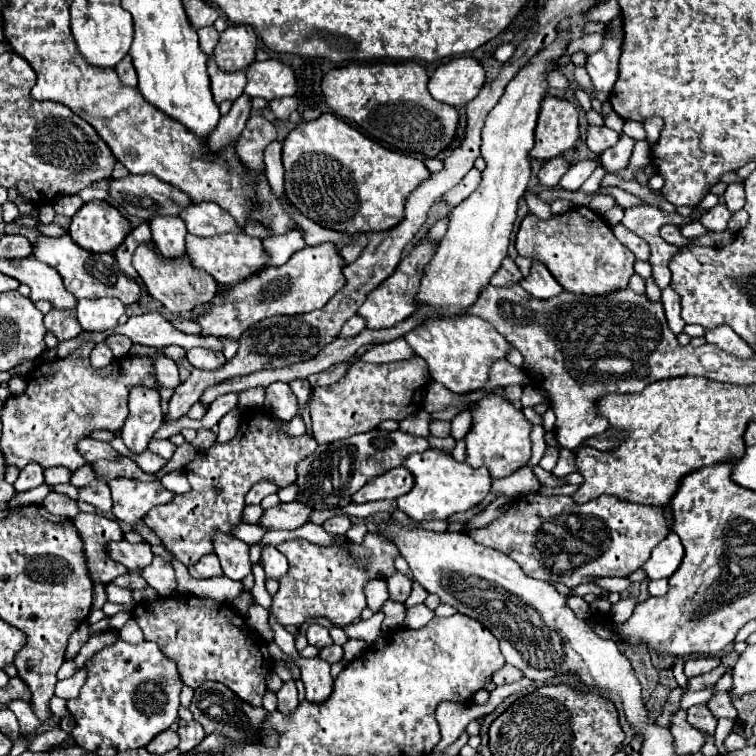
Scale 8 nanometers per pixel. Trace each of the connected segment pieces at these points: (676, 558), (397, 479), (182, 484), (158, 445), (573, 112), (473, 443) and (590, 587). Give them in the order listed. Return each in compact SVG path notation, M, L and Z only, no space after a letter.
M670 532L666 540L662 540L662 544L654 548L646 564L642 564L642 570L646 572L650 580L652 578L670 578L676 572L676 568L680 566L682 556L684 556L684 548L680 544L680 538L678 534Z
M392 468L390 472L378 476L378 480L372 480L370 484L364 484L354 496L352 502L370 502L370 500L394 500L406 492L410 492L414 484L414 478L410 472L402 468Z
M182 470L166 474L166 476L162 478L162 484L164 484L168 490L172 490L174 494L184 494L184 492L188 492L188 490L190 490L190 484L188 484L186 474L184 474Z
M152 438L152 442L148 444L148 450L154 452L154 454L158 454L158 456L162 456L162 458L166 458L166 460L170 460L172 454L174 454L174 450L176 450L176 446L170 440L154 440Z
M546 96L540 106L536 124L536 144L530 150L532 158L550 160L570 150L578 134L578 110L564 98Z
M488 394L474 402L472 410L472 428L464 436L466 442L466 464L470 466L486 466L494 480L506 478L518 468L526 466L530 460L530 428L532 424L524 418L522 410L512 406L506 398L498 394Z
M588 581L571 589L571 593L572 595L576 595L580 597L583 597L586 594L594 594L600 597L604 597L604 596L607 597L610 592L608 590L598 588L596 585Z

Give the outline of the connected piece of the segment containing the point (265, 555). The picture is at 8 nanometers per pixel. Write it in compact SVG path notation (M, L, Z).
M266 546L262 550L262 558L260 558L260 566L264 568L266 572L266 578L274 578L274 580L280 580L282 576L286 576L288 572L288 560L284 554L280 554L274 546Z

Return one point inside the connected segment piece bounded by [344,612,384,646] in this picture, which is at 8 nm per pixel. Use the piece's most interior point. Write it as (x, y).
(368, 630)

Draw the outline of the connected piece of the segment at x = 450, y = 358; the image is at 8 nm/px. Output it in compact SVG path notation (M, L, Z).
M446 316L430 318L426 324L420 324L408 332L406 342L416 352L416 356L428 362L432 380L444 384L452 392L474 392L480 390L488 378L492 360L504 358L508 342L500 332L496 332L486 320L476 316Z

